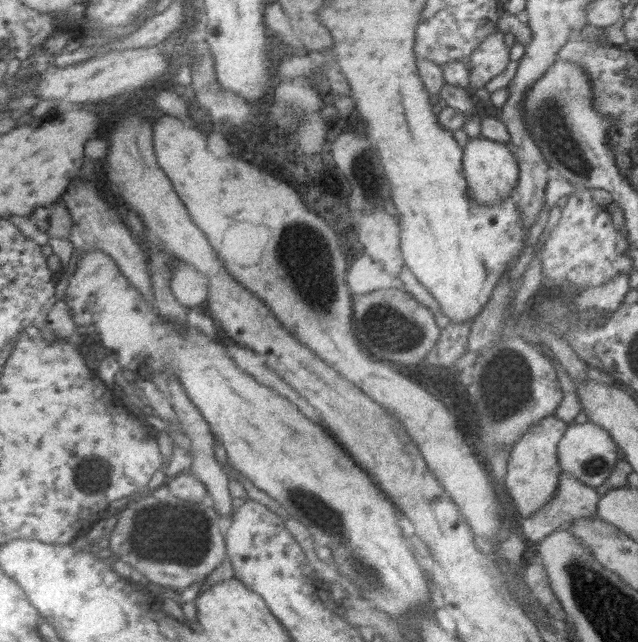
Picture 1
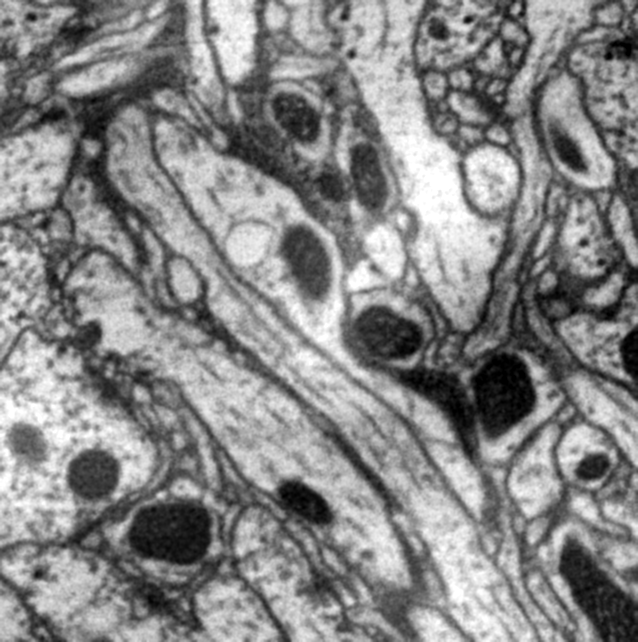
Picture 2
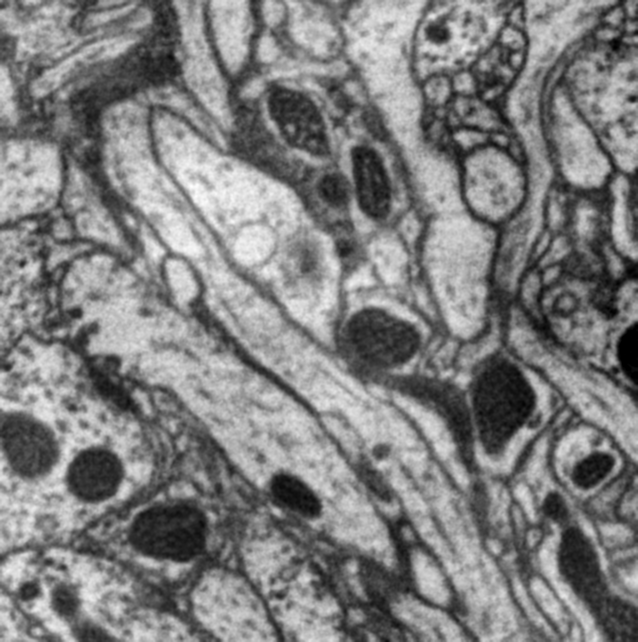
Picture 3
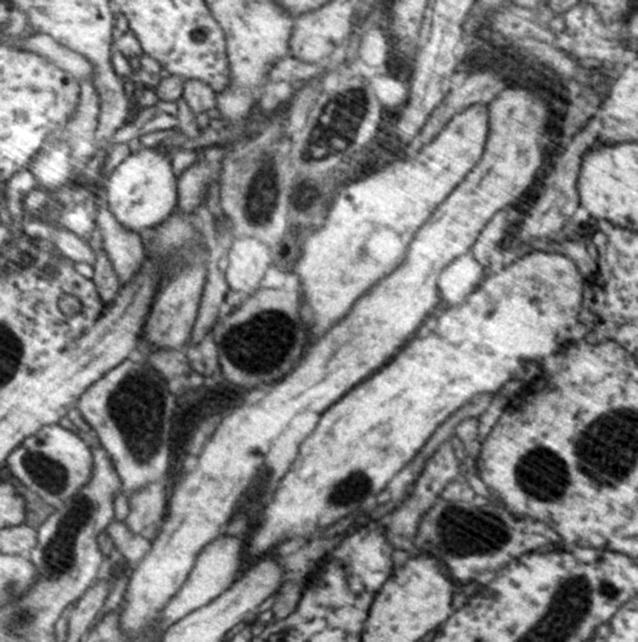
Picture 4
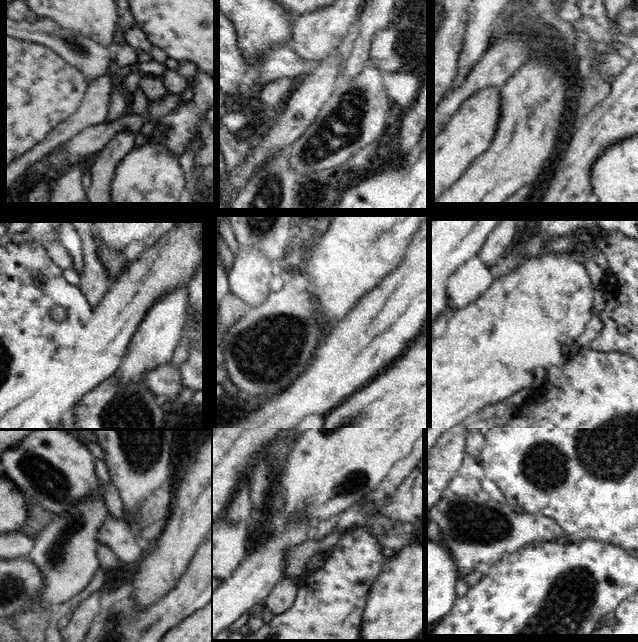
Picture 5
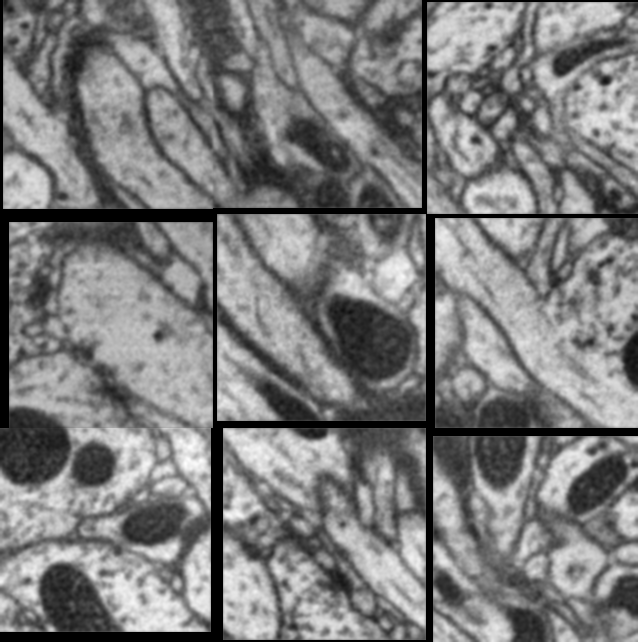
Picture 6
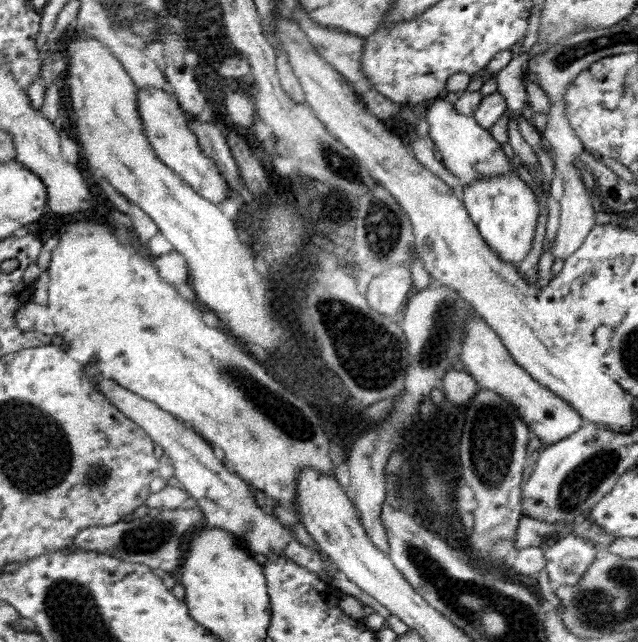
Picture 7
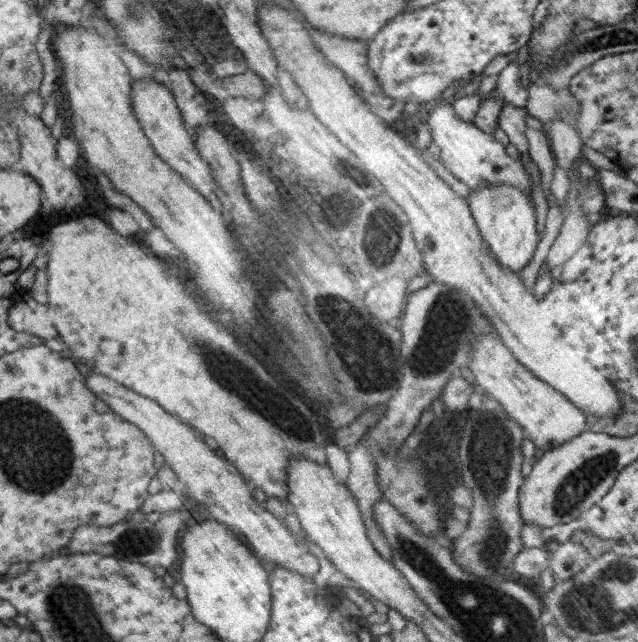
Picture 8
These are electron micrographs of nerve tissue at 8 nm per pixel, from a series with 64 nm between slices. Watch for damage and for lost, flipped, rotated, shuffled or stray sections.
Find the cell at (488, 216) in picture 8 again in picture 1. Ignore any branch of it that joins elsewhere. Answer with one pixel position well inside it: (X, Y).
(492, 172)

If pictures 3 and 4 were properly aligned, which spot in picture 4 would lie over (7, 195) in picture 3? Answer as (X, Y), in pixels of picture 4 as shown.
(630, 195)

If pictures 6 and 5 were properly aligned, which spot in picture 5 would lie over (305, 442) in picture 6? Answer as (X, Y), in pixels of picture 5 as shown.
(338, 442)

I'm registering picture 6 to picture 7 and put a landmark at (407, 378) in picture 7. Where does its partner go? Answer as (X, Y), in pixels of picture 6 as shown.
(411, 370)

